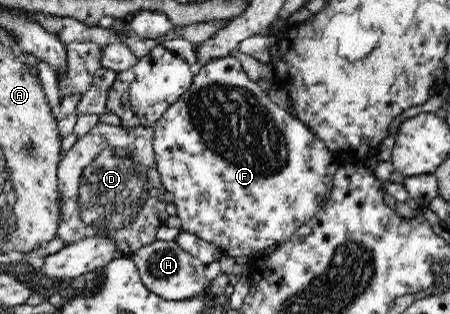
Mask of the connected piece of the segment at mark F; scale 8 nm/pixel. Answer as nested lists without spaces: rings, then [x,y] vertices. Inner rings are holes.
[[[232,55],[211,59],[201,68],[199,74],[194,76],[191,87],[179,97],[175,104],[171,105],[153,124],[153,152],[157,161],[157,171],[163,181],[164,187],[174,196],[173,203],[177,209],[177,217],[181,219],[181,229],[203,240],[217,245],[225,255],[248,256],[262,251],[271,246],[285,242],[292,234],[305,225],[315,214],[322,210],[327,196],[333,188],[333,178],[337,168],[341,165],[334,158],[334,154],[327,148],[327,145],[313,134],[290,110],[280,108],[271,101],[266,90],[260,88],[255,81],[249,80],[247,72],[243,70],[239,60]]]

